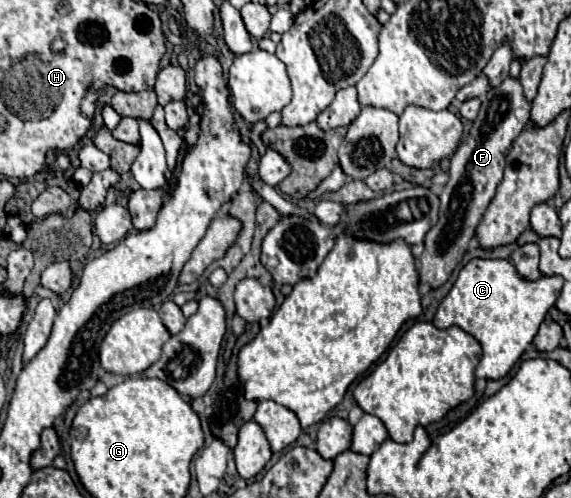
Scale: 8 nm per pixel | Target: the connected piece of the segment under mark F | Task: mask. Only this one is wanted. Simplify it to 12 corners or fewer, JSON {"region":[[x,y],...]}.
{"region":[[520,79],[488,91],[450,159],[420,283],[462,261],[530,119]]}

